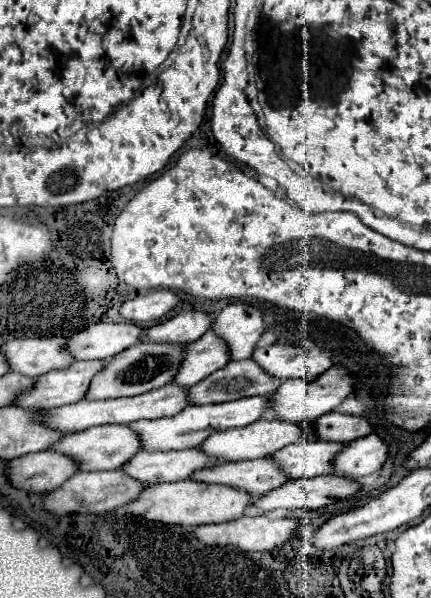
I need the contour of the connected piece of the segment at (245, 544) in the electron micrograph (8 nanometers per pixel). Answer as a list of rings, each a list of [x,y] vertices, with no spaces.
[[[258,515],[258,517],[240,517],[228,523],[200,525],[200,527],[194,527],[192,533],[204,545],[234,545],[234,547],[240,547],[242,551],[270,551],[278,547],[280,543],[288,541],[290,537],[298,535],[298,527],[300,527],[298,519],[268,519],[264,515]]]

